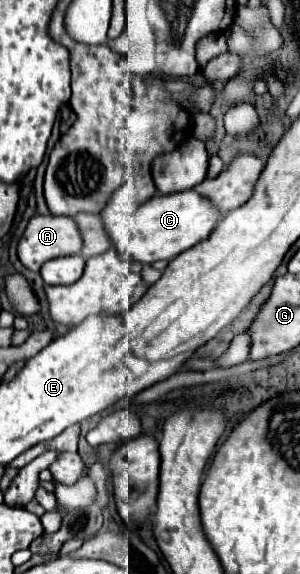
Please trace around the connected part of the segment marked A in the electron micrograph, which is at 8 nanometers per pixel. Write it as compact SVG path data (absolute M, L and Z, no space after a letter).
M33 216L19 242L17 254L25 268L39 272L43 262L81 254L83 238L69 216Z

